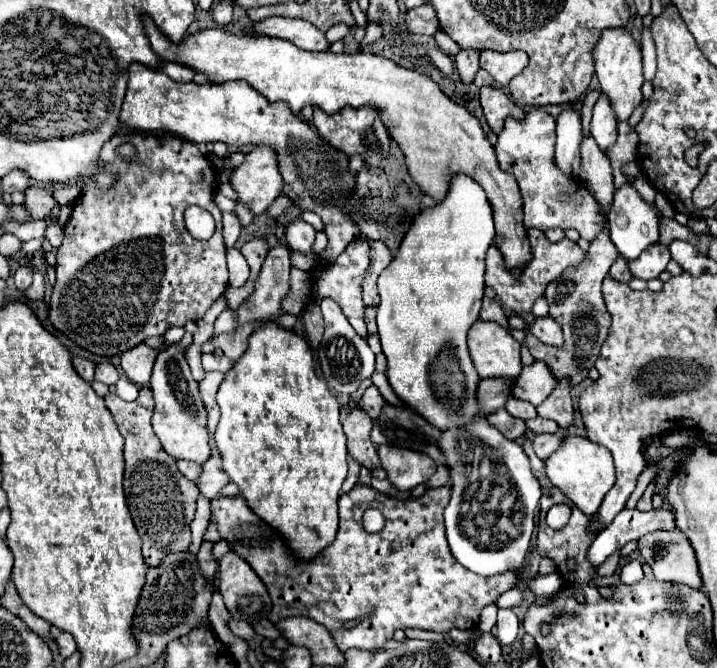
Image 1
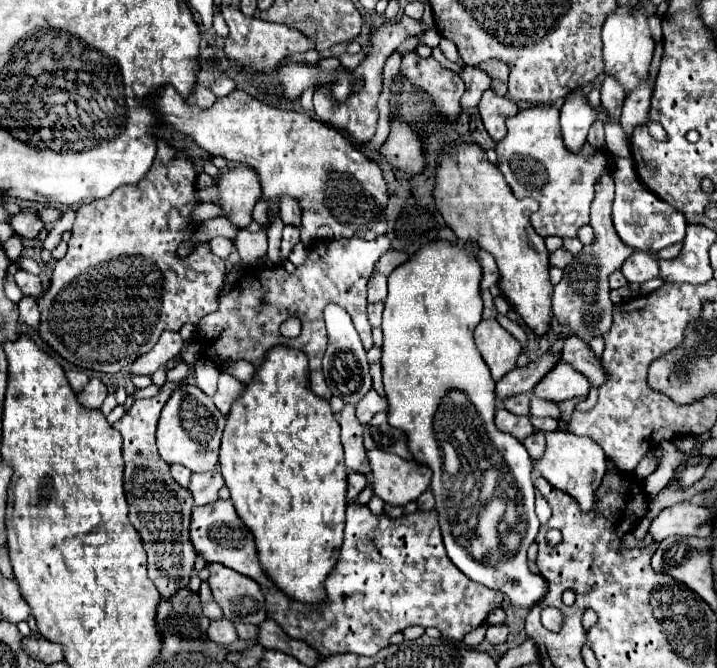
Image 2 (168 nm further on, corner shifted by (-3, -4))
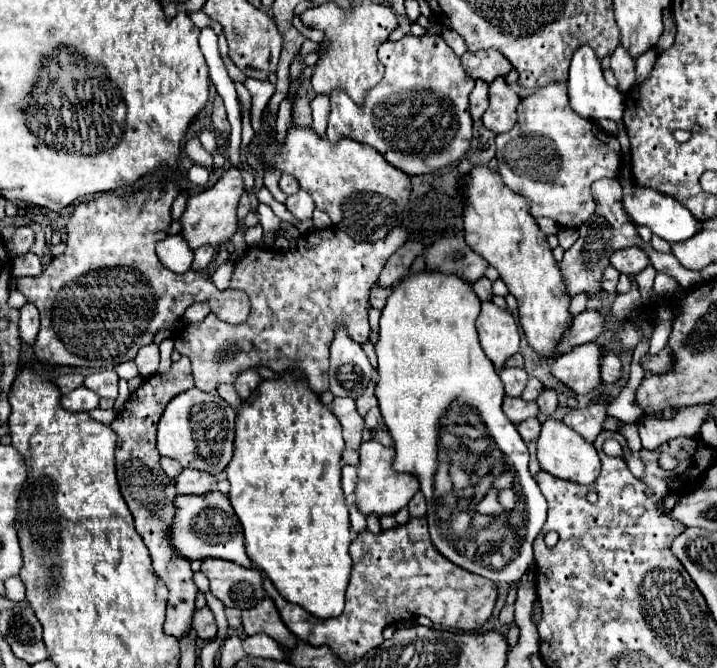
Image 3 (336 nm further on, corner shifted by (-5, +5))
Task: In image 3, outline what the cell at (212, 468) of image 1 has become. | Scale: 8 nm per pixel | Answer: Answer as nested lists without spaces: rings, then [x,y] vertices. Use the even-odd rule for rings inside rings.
[[[182,470],[174,478],[174,484],[178,494],[206,494],[214,488],[216,476],[198,470]]]

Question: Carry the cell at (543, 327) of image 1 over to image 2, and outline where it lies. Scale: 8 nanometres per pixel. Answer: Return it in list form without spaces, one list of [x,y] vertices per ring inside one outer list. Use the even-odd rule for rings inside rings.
[[[564,335],[564,347],[562,347],[562,361],[572,365],[576,371],[588,377],[592,385],[602,385],[606,381],[600,359],[592,353],[592,349],[582,343],[576,335]]]

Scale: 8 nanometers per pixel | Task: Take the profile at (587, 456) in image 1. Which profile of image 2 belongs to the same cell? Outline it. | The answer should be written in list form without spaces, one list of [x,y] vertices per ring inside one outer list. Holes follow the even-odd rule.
[[[554,431],[546,433],[546,451],[534,467],[550,485],[574,497],[582,513],[588,513],[588,509],[596,507],[596,489],[600,489],[602,479],[608,473],[608,459],[600,445],[596,445],[596,441],[588,437],[578,437],[568,431]]]

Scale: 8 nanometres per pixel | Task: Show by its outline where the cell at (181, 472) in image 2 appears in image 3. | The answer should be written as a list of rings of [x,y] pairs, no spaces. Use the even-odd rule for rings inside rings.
[[[160,458],[160,468],[164,470],[164,474],[168,478],[176,478],[178,472],[182,470],[182,466],[178,464],[178,460],[172,460],[172,458]]]

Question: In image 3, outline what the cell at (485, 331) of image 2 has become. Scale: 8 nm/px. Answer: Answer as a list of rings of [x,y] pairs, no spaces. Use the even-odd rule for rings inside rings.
[[[482,302],[482,312],[476,320],[476,330],[484,354],[492,360],[496,370],[520,348],[520,332],[512,314],[494,302]]]

